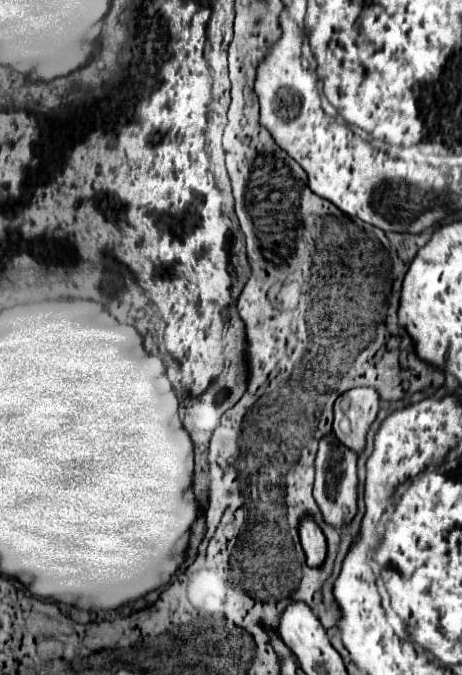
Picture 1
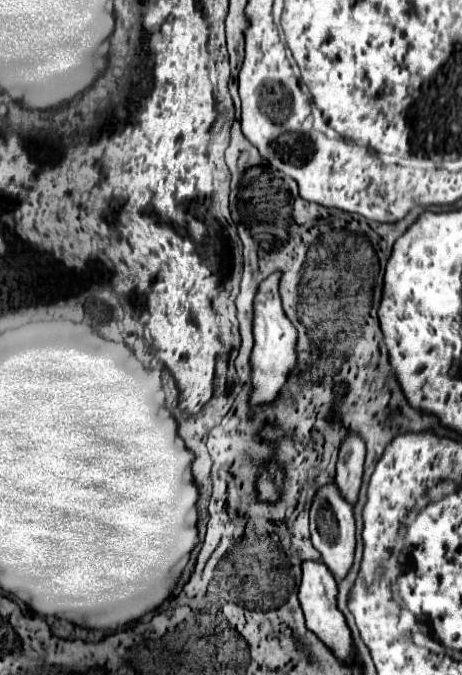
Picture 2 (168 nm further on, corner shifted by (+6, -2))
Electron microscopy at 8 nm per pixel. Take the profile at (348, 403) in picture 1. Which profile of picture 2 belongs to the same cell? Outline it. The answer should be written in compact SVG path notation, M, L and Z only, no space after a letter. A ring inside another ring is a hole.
M348 435L340 447L340 459L336 469L338 489L350 505L356 505L360 485L362 485L362 465L364 465L364 441L358 435Z

